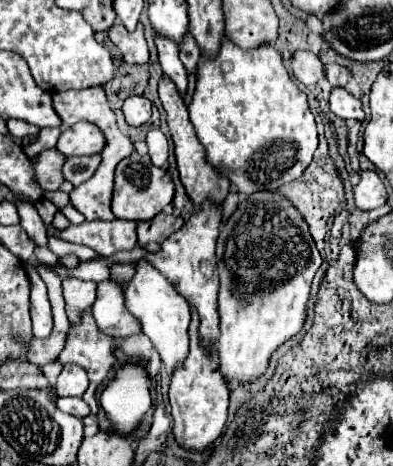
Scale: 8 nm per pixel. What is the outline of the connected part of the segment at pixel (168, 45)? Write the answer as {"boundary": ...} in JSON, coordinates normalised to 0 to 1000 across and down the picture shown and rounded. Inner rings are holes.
{"boundary":[[[394,75],[394,97],[399,97],[399,109],[405,109],[410,148],[445,174],[450,191],[461,191],[461,204],[471,204],[476,152],[471,152],[461,127],[455,127],[455,97],[420,75]]]}

